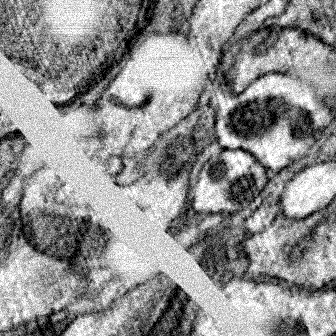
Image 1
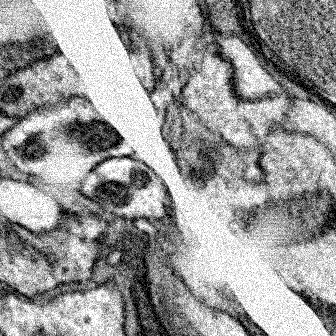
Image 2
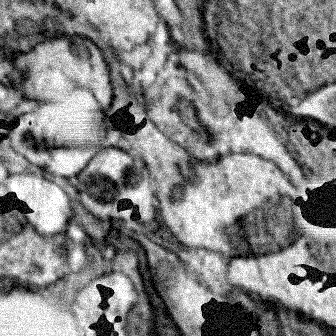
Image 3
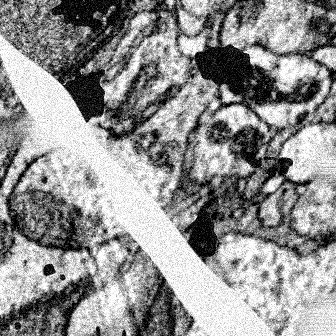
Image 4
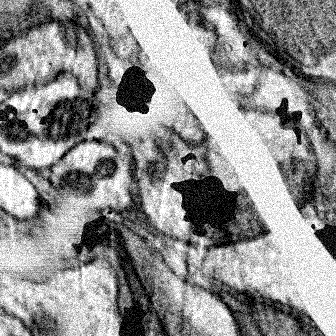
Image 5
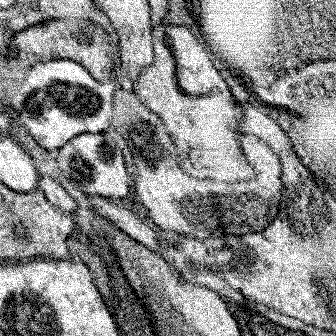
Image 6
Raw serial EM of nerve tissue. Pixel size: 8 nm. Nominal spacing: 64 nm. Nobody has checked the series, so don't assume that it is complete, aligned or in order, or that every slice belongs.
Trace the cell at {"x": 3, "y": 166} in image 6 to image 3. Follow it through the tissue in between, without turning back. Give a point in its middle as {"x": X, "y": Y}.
{"x": 46, "y": 204}

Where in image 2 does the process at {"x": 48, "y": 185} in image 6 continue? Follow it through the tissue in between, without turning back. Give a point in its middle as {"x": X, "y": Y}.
{"x": 88, "y": 228}

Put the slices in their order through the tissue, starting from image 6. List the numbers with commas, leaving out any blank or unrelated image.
6, 1, 2, 5, 4, 3

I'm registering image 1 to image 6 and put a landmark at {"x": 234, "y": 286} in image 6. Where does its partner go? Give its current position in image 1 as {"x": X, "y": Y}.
{"x": 58, "y": 307}

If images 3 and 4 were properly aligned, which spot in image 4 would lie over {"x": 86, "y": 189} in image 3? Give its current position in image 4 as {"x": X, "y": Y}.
{"x": 261, "y": 142}

